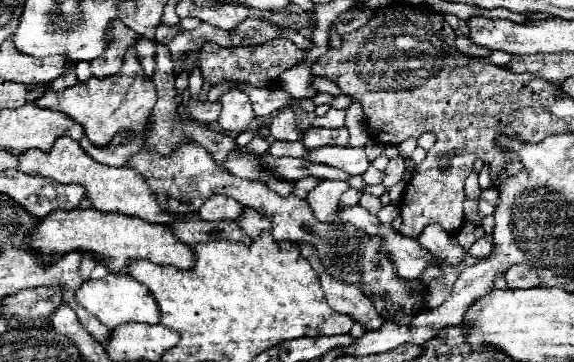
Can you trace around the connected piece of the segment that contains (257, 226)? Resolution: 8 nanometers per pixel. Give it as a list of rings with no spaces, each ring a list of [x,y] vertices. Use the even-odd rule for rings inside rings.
[[[244,209],[244,223],[238,223],[238,225],[252,239],[258,239],[262,231],[272,229],[272,223],[268,223],[268,219],[264,219],[264,215],[260,215],[260,213],[252,211],[252,209]]]

